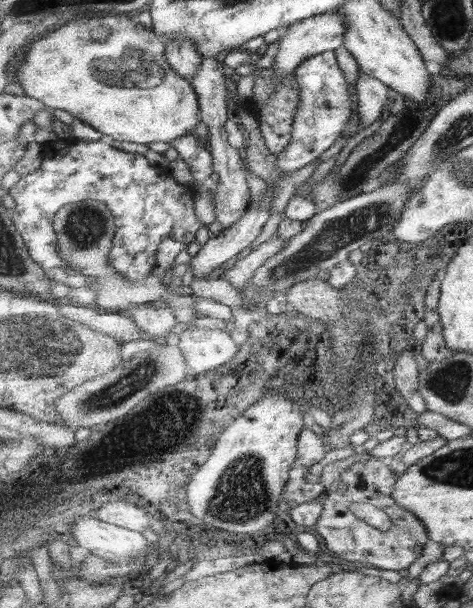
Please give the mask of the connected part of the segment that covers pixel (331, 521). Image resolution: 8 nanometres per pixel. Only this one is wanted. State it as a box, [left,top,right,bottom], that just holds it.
[315,458,430,570]

